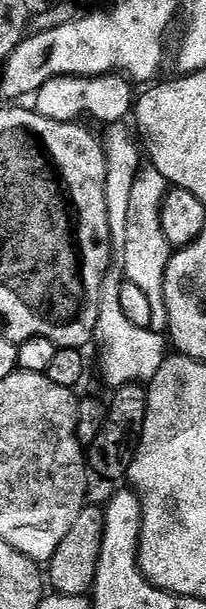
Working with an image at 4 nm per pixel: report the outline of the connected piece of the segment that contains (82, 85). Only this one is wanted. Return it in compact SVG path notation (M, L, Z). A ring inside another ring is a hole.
M106 74L104 77L78 78L57 77L50 80L34 96L34 110L46 119L57 122L75 122L82 116L96 118L105 125L119 125L133 113L136 104L136 93L133 92L130 80L120 74Z

